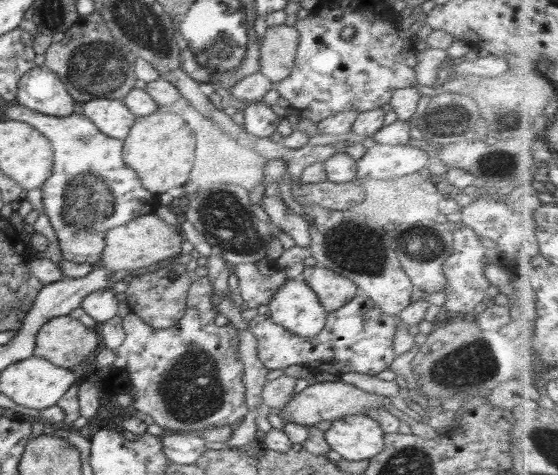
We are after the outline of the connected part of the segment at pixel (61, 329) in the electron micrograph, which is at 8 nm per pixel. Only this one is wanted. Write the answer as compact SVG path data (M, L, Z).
M73 314L54 317L38 331L34 354L70 369L102 348L98 330L84 326Z

